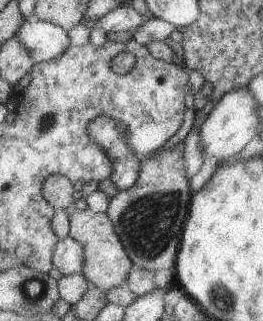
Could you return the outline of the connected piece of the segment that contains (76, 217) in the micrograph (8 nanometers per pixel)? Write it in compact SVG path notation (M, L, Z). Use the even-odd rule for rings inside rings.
M75 209L71 215L70 236L83 246L85 252L83 274L88 281L94 283L96 287L101 288L104 292L108 292L127 282L135 265L124 243L119 239L112 219L106 212L96 214L90 209L84 211Z

